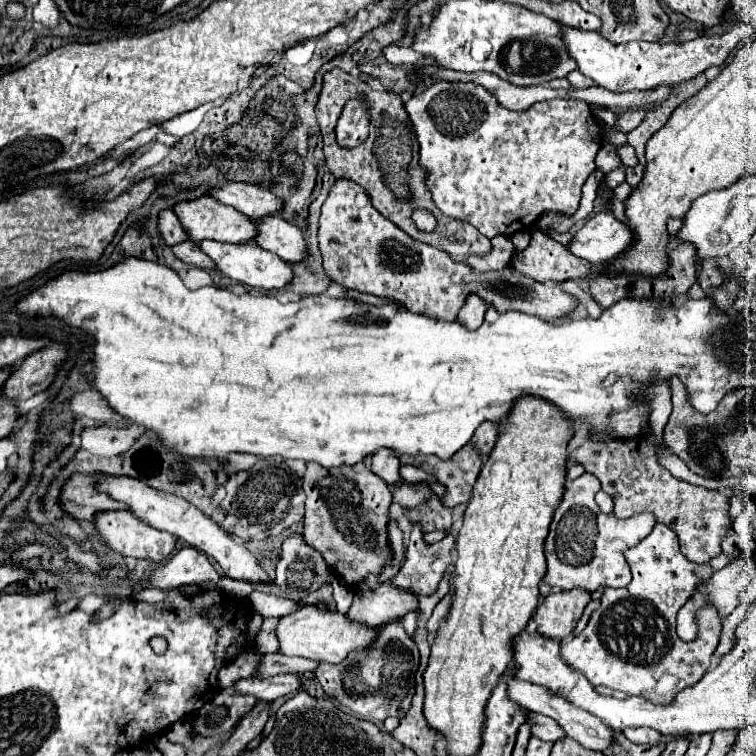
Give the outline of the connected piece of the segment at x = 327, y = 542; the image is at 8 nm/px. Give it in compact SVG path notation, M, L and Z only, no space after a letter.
M366 462L356 466L336 466L332 470L320 464L306 464L302 488L306 492L304 540L318 550L326 564L332 566L346 584L356 584L368 572L380 574L390 560L386 524L392 492L388 484L376 476Z

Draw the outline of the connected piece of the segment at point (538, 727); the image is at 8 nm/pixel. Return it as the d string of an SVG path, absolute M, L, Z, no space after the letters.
M526 712L526 724L532 730L532 736L538 736L540 740L548 740L554 742L558 738L564 738L564 730L548 716L536 714L536 712Z

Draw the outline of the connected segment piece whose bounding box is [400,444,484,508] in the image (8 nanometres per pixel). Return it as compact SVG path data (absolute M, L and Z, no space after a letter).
M468 444L462 450L458 450L448 462L436 456L402 456L400 462L422 466L428 474L436 476L438 482L448 488L442 502L444 506L452 508L460 502L466 504L470 500L472 486L478 478L484 458L480 458L480 454L476 454L476 448Z

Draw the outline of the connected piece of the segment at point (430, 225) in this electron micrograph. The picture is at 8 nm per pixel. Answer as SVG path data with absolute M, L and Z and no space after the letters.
M414 208L414 210L412 210L412 220L414 220L414 224L416 224L420 230L424 230L424 232L436 230L436 218L432 216L432 212L428 212L428 210L424 210L424 208Z

